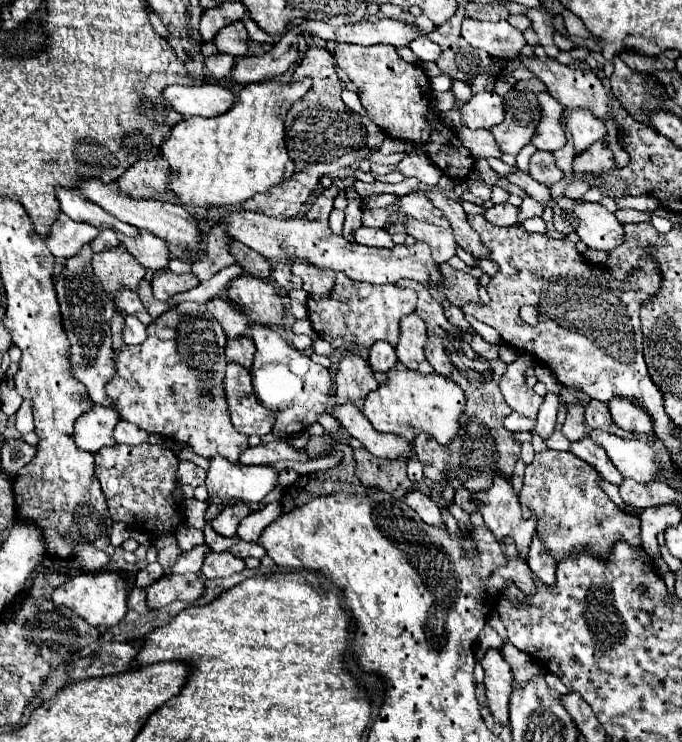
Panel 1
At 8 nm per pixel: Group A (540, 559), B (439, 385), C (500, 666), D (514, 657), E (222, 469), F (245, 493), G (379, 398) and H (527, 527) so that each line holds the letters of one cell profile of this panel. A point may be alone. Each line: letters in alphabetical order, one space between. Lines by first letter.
A
B G
C
D
E F
H

